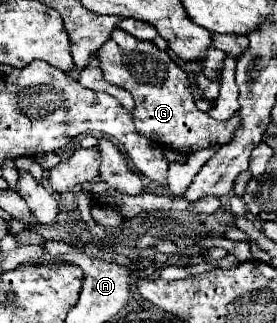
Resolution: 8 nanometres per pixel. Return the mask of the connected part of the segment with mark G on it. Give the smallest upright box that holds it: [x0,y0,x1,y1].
[96,27,240,153]

